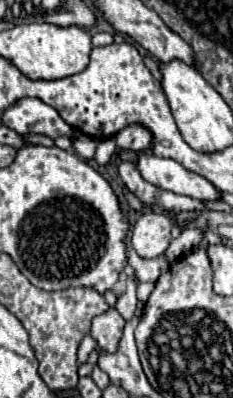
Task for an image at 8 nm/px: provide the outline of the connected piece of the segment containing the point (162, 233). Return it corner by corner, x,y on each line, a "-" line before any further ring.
144,212
140,214
132,230
132,246
142,258
162,256
172,240
172,220
164,214

